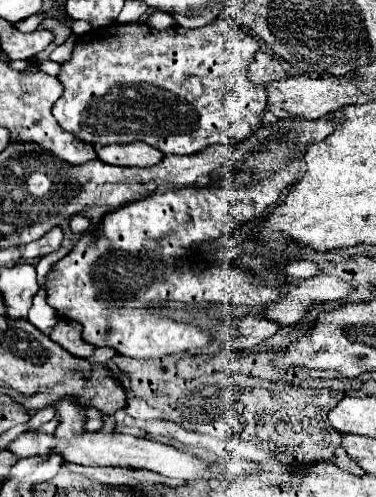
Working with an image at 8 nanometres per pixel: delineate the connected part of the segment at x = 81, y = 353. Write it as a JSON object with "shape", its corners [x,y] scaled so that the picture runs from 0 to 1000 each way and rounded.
{"shape":[[[157,642],[141,658],[141,666],[130,670],[130,678],[205,718],[231,722],[247,710],[247,694],[226,694],[226,686],[215,686],[215,654],[194,650],[194,646]]]}

